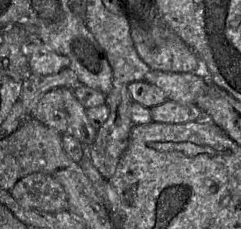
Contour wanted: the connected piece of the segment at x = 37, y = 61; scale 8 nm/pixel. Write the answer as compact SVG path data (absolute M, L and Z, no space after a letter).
M30 41L26 43L29 72L38 75L51 75L59 73L69 66L69 59L56 53L46 45Z

